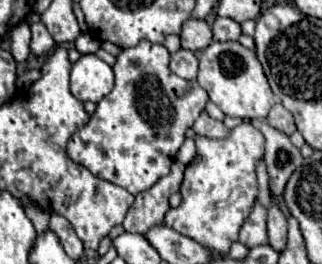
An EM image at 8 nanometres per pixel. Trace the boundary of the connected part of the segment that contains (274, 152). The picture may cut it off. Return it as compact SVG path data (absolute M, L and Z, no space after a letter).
M252 120L252 124L266 138L266 166L268 166L268 174L272 178L272 192L280 198L280 208L284 210L284 214L288 214L284 200L282 200L282 190L284 190L288 178L292 176L292 172L298 168L298 164L302 164L302 154L288 140L286 134L274 130L272 126L268 126L262 120Z

